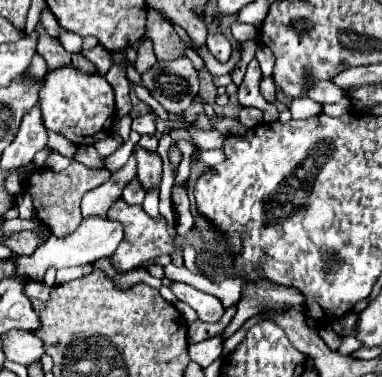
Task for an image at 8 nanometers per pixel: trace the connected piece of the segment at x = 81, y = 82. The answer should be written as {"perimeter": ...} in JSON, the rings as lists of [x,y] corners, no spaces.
{"perimeter":[[[58,68],[46,74],[44,86],[40,90],[40,100],[44,126],[50,132],[62,134],[76,146],[96,144],[106,138],[114,128],[116,104],[110,84],[98,74],[84,74],[74,68]]]}

